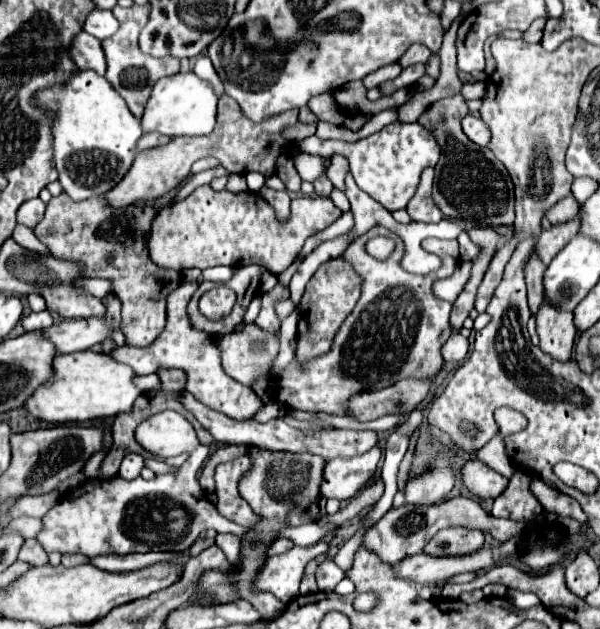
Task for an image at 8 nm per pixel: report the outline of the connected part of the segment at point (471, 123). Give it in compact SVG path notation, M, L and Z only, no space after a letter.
M466 115L464 121L462 121L462 129L464 129L464 133L468 135L470 141L474 141L480 147L488 147L490 131L488 131L488 125L480 117Z

